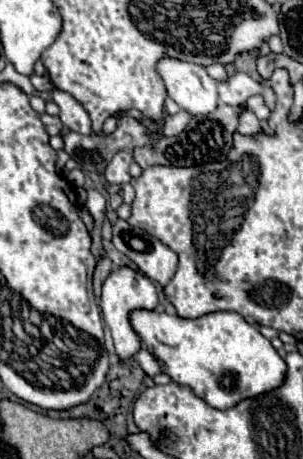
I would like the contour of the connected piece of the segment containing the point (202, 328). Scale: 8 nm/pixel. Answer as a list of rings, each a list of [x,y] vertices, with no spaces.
[[[133,310],[131,326],[139,334],[161,370],[177,384],[189,386],[199,398],[217,410],[269,392],[285,380],[285,362],[271,342],[237,312],[211,312],[195,320],[157,310]]]

